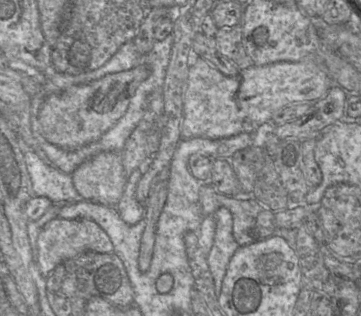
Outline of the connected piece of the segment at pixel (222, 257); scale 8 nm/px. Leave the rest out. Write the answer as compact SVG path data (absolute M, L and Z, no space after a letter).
M222 207L214 213L213 218L216 224L214 242L206 259L218 298L229 262L238 249L239 244L232 233L233 220L231 212Z

